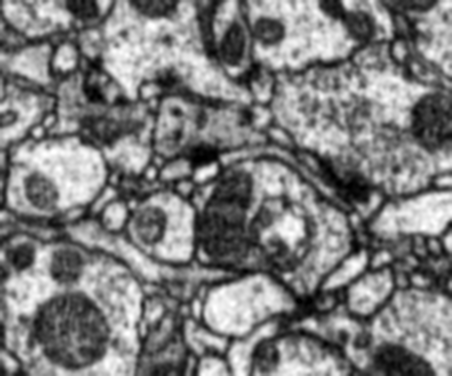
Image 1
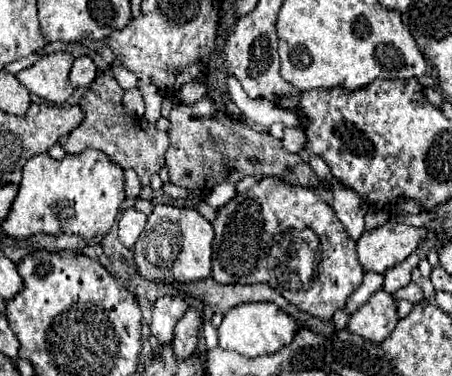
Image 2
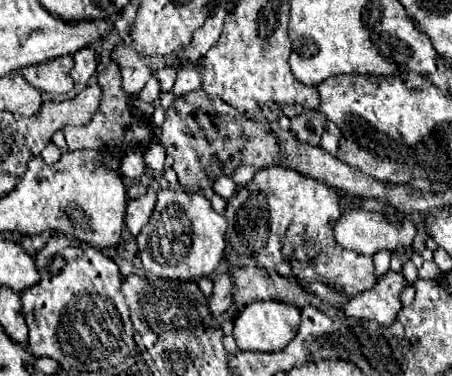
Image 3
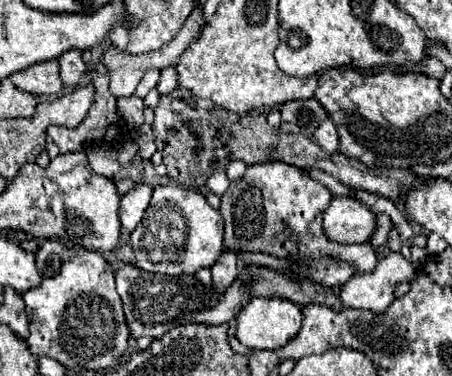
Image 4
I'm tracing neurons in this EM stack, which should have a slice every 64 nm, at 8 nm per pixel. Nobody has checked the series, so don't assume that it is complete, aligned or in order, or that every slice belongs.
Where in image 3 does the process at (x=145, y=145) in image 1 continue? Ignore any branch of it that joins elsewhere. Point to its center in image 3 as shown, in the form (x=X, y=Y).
(x=114, y=125)

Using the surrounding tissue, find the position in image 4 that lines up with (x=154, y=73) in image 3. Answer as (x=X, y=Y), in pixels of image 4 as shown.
(x=142, y=70)

